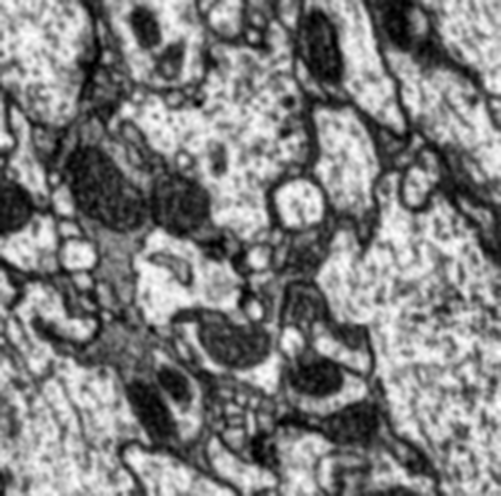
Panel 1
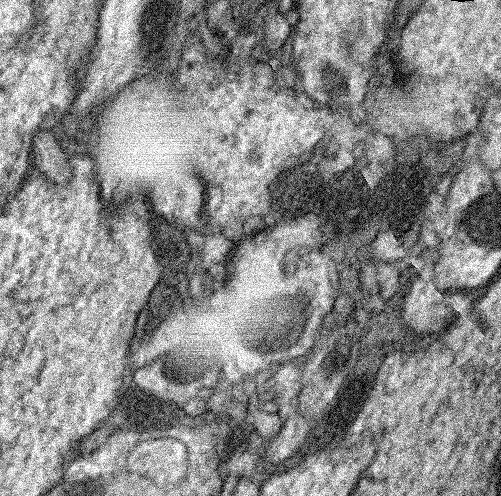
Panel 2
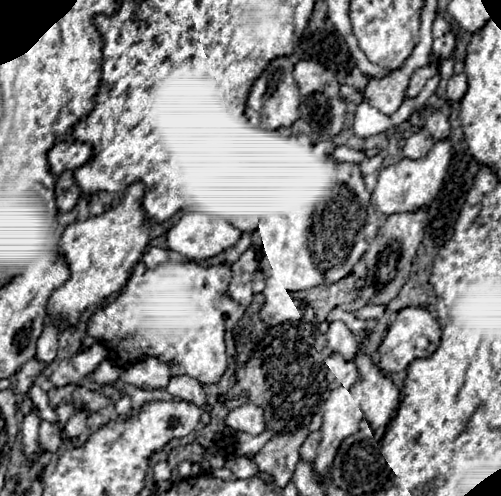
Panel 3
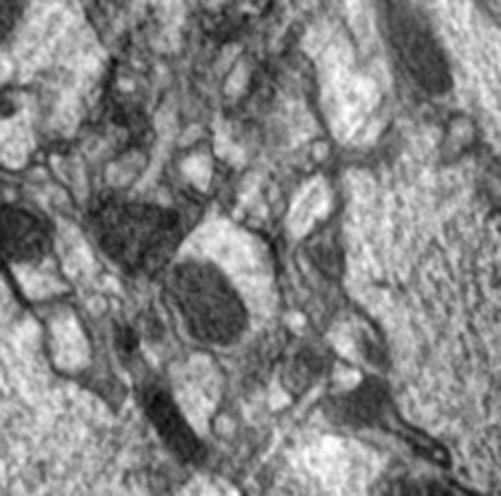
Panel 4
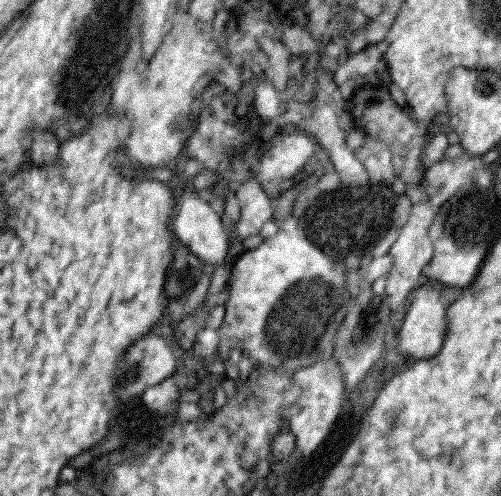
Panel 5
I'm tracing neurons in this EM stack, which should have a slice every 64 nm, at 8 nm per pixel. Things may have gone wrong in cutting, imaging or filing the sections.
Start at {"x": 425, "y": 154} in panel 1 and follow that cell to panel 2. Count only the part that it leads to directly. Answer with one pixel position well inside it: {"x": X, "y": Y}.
{"x": 52, "y": 162}

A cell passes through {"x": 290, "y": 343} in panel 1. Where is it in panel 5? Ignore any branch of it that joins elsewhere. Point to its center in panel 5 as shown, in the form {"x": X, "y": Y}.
{"x": 207, "y": 340}

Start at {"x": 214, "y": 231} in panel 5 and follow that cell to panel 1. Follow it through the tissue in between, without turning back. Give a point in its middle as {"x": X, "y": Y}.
{"x": 300, "y": 204}

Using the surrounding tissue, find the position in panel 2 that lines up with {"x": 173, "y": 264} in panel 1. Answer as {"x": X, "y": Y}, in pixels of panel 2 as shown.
{"x": 302, "y": 253}

